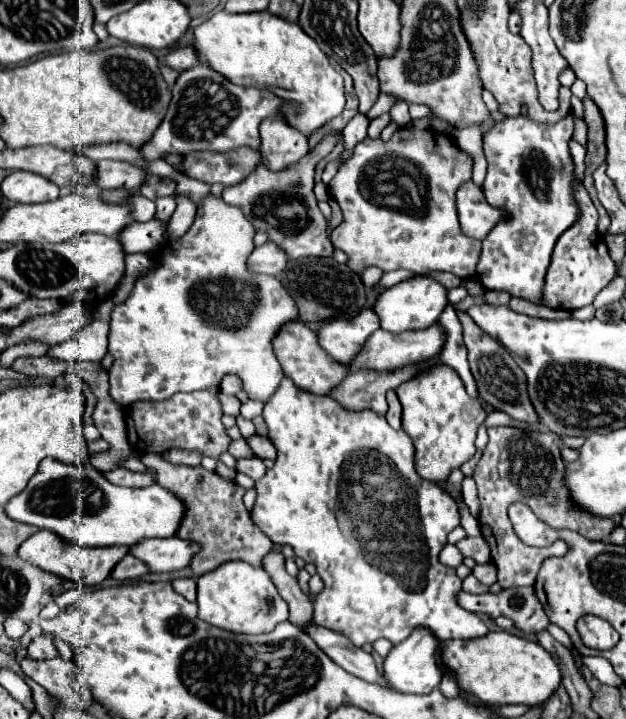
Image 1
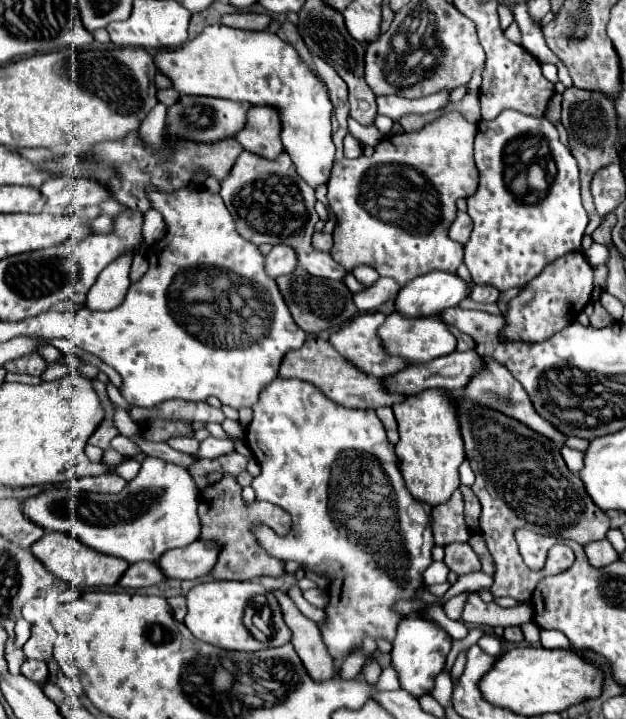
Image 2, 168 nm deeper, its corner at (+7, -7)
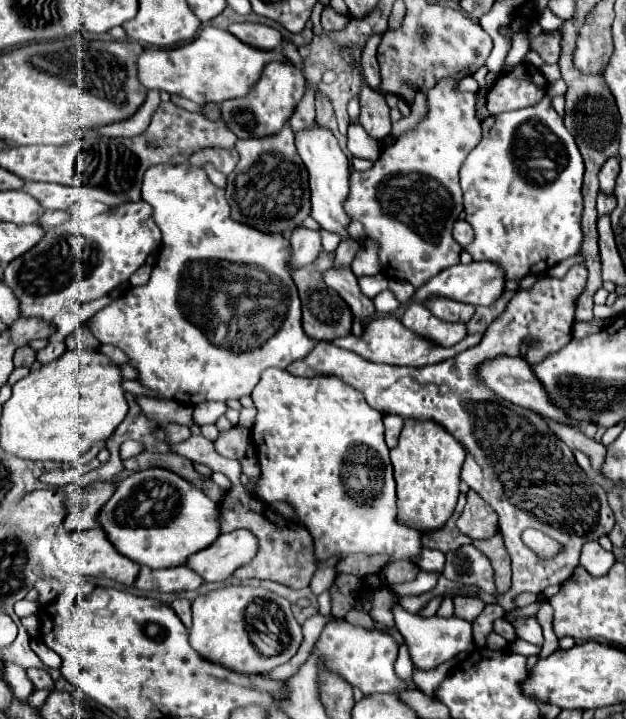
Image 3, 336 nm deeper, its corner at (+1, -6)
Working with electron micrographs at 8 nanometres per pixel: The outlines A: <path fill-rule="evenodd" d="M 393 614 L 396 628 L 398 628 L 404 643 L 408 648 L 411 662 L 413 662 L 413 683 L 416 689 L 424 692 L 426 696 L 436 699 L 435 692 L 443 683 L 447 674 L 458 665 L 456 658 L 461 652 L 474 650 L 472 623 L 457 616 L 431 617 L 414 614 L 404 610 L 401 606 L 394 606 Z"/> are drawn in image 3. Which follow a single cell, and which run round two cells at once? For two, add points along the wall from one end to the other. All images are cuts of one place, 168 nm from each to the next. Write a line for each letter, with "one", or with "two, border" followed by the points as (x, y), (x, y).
A: two, border (456, 658), (448, 659), (427, 671), (414, 669)

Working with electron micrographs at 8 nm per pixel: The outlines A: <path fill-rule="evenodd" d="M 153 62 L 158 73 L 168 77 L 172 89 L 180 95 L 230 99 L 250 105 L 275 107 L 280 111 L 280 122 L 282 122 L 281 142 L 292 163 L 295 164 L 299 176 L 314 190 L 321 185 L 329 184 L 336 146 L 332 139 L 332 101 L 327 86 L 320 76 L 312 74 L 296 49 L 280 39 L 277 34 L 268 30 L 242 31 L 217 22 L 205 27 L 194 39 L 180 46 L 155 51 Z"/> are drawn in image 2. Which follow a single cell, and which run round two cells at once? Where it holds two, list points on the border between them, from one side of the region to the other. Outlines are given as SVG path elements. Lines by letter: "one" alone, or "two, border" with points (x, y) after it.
A: one

